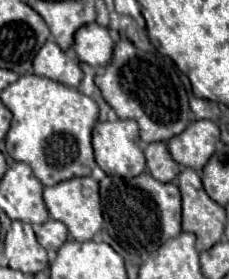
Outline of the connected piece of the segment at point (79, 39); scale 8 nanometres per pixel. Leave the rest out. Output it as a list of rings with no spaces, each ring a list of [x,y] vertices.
[[[90,22],[78,28],[78,32],[74,34],[72,48],[76,56],[80,58],[80,62],[86,62],[94,68],[102,68],[112,58],[114,40],[112,36],[108,36],[106,28],[98,26],[96,22]]]

